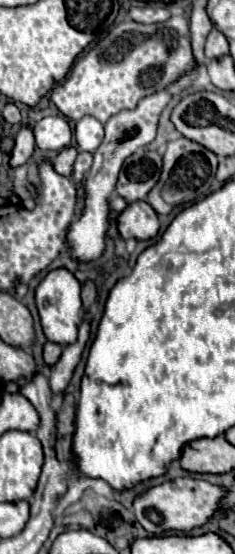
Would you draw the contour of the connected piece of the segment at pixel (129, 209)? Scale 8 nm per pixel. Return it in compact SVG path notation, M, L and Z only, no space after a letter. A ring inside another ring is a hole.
M134 201L126 205L126 209L118 215L116 227L124 239L134 237L138 241L146 241L156 237L160 229L160 221L156 211L146 201Z

